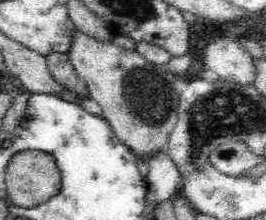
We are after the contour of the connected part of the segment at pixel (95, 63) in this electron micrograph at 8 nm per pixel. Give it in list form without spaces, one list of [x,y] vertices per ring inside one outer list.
[[[74,28],[72,47],[68,51],[70,63],[88,86],[91,105],[102,108],[102,116],[109,122],[119,142],[136,157],[147,161],[162,149],[167,149],[170,131],[177,123],[178,75],[172,75],[168,64],[150,63],[136,49],[130,51],[112,42],[102,43]]]

